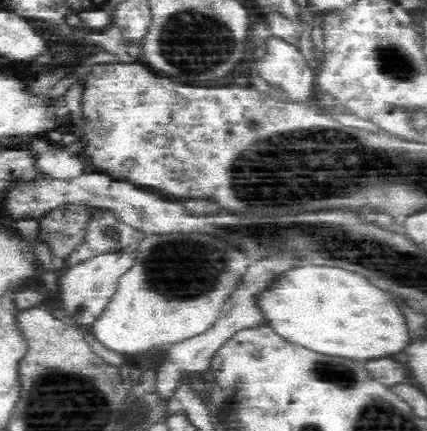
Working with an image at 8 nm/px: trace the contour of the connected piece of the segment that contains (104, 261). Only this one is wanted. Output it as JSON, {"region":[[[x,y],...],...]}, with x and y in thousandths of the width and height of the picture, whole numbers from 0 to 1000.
{"region":[[[281,578],[215,596],[206,606],[164,617],[150,643],[138,647],[145,717],[190,756],[213,759],[237,735],[260,689],[274,680],[281,647],[319,613],[319,578]]]}

